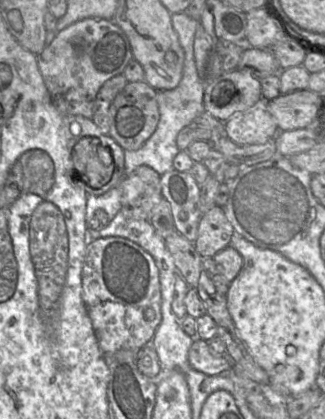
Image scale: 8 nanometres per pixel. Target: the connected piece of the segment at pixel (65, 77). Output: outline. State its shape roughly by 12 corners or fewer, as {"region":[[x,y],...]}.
{"region":[[86,18],[37,55],[62,115],[92,118],[132,60],[113,20]]}

